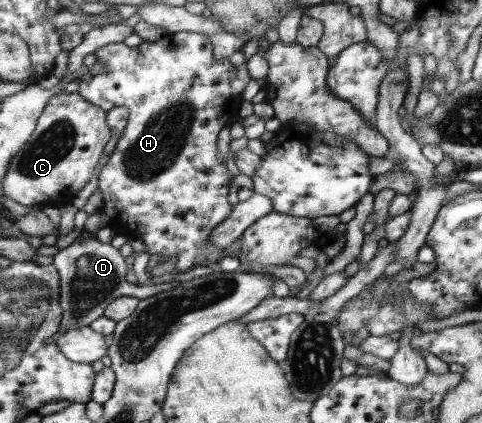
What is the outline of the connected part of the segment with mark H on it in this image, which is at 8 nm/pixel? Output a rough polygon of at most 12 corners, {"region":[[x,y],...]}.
{"region":[[209,39],[110,44],[76,92],[125,130],[99,211],[178,271],[234,207],[217,133],[245,64]]}

